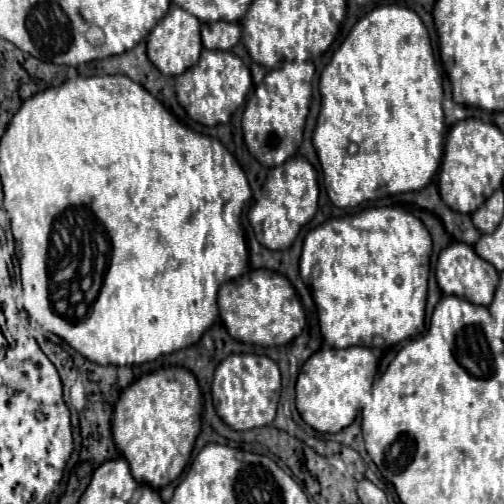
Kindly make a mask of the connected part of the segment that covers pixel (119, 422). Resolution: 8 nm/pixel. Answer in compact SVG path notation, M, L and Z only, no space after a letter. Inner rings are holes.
M171 367L171 371L161 369L137 379L129 387L125 387L125 391L117 399L117 407L113 409L115 445L129 461L133 477L139 483L149 485L151 489L161 489L183 473L199 429L201 391L197 379L177 367ZM179 375L183 375L183 379Z

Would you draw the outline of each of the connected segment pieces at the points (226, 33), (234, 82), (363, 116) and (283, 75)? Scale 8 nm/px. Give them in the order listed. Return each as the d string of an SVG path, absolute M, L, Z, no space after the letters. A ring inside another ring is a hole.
M229 21L205 23L201 27L201 37L207 49L233 49L241 37L241 27Z
M201 51L199 63L189 67L175 79L177 101L183 105L187 115L207 127L227 123L237 107L245 103L251 87L251 73L243 61L231 51Z
M381 5L381 7L373 9L371 13L367 13L363 19L359 19L359 23L349 31L347 39L341 43L341 47L333 53L331 63L321 73L319 91L321 91L321 111L319 111L319 117L317 117L317 127L313 131L313 147L315 147L319 161L321 161L327 195L337 207L343 207L343 209L345 207L357 207L363 201L375 201L375 199L381 199L385 195L419 191L433 179L433 175L437 173L437 169L441 165L443 139L445 139L445 121L443 121L443 107L441 107L443 85L441 85L441 73L439 73L439 67L435 63L433 49L431 49L431 43L429 43L427 29L413 9L399 7L399 5ZM351 145L357 145L355 153L349 153Z
M285 61L281 67L269 71L263 83L247 99L243 111L243 137L247 149L259 163L267 167L275 167L297 153L303 141L305 117L309 113L313 73L315 67L311 61L303 61L303 63Z

